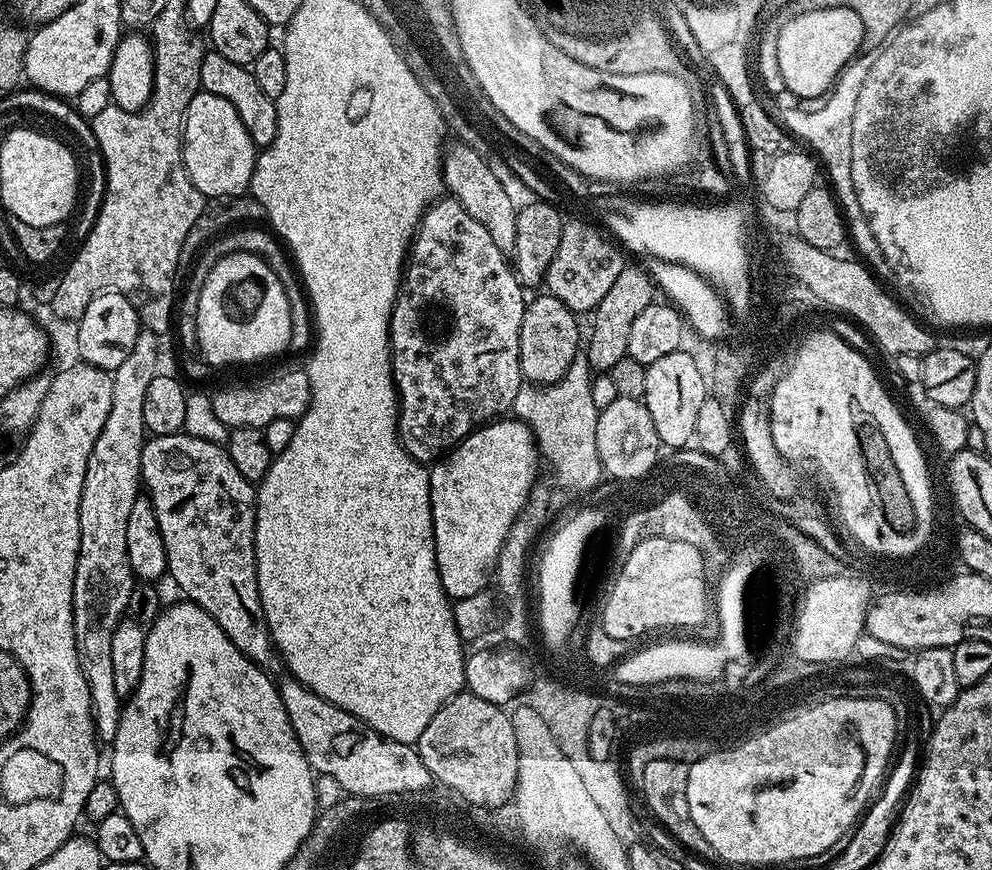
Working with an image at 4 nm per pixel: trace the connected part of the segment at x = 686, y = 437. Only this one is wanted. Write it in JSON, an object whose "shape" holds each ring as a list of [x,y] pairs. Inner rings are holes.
{"shape":[[[684,351],[666,354],[666,358],[658,358],[658,362],[647,365],[643,402],[646,410],[650,410],[650,418],[654,418],[654,430],[658,430],[658,438],[665,449],[683,449],[692,440],[694,421],[698,419],[698,409],[705,398],[702,372],[690,354]]]}

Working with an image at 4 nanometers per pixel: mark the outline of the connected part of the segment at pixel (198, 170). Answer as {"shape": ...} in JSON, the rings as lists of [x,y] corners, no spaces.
{"shape":[[[201,90],[190,102],[184,115],[184,168],[188,171],[190,182],[205,198],[217,196],[243,196],[249,191],[252,171],[258,163],[258,149],[253,144],[238,110],[218,98]]]}

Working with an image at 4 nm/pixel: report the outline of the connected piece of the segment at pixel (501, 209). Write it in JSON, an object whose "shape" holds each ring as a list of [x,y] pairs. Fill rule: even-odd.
{"shape":[[[449,143],[441,157],[444,187],[449,195],[459,201],[460,205],[474,218],[474,222],[482,222],[494,238],[498,250],[510,254],[514,250],[514,234],[516,233],[516,214],[518,209],[510,204],[503,187],[490,170],[486,157],[478,154],[472,147],[464,143]]]}

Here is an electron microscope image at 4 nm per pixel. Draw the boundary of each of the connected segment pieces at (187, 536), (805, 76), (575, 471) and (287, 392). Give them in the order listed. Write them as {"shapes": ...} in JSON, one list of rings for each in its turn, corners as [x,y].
{"shapes":[[[[185,434],[152,436],[151,438],[145,439],[142,458],[140,459],[140,479],[142,481],[143,491],[146,493],[146,498],[154,506],[154,514],[158,518],[158,526],[162,530],[162,542],[166,546],[166,562],[168,563],[167,575],[169,577],[172,576],[173,582],[188,595],[185,597],[191,603],[197,604],[202,610],[206,610],[206,614],[210,614],[210,618],[214,618],[214,622],[218,622],[218,626],[222,626],[226,638],[230,638],[230,642],[234,642],[234,646],[238,646],[238,650],[242,655],[253,660],[259,668],[272,670],[272,667],[278,664],[278,653],[272,646],[272,635],[269,634],[268,627],[264,624],[264,611],[258,598],[256,555],[254,554],[256,488],[254,487],[253,481],[242,478],[242,474],[238,474],[238,469],[234,467],[234,462],[230,462],[227,451],[221,445],[204,441],[200,437],[192,437]]],[[[832,8],[813,10],[810,13],[798,14],[786,20],[778,34],[778,69],[789,93],[812,100],[815,96],[823,97],[836,83],[836,77],[856,59],[865,43],[862,19],[850,8]]],[[[577,354],[569,364],[568,372],[560,380],[552,384],[521,383],[518,394],[514,394],[514,402],[510,409],[511,415],[528,425],[534,434],[536,446],[540,449],[541,457],[552,463],[552,472],[556,480],[564,488],[572,492],[588,492],[600,484],[600,479],[605,479],[606,473],[602,462],[598,458],[598,418],[600,410],[596,409],[591,393],[591,384],[594,370],[588,364],[588,357]]],[[[303,367],[288,368],[285,372],[276,372],[273,376],[264,376],[253,384],[232,384],[229,388],[220,388],[211,393],[212,408],[229,430],[233,428],[263,428],[274,418],[290,418],[297,421],[304,415],[312,402],[308,373]]]]}

